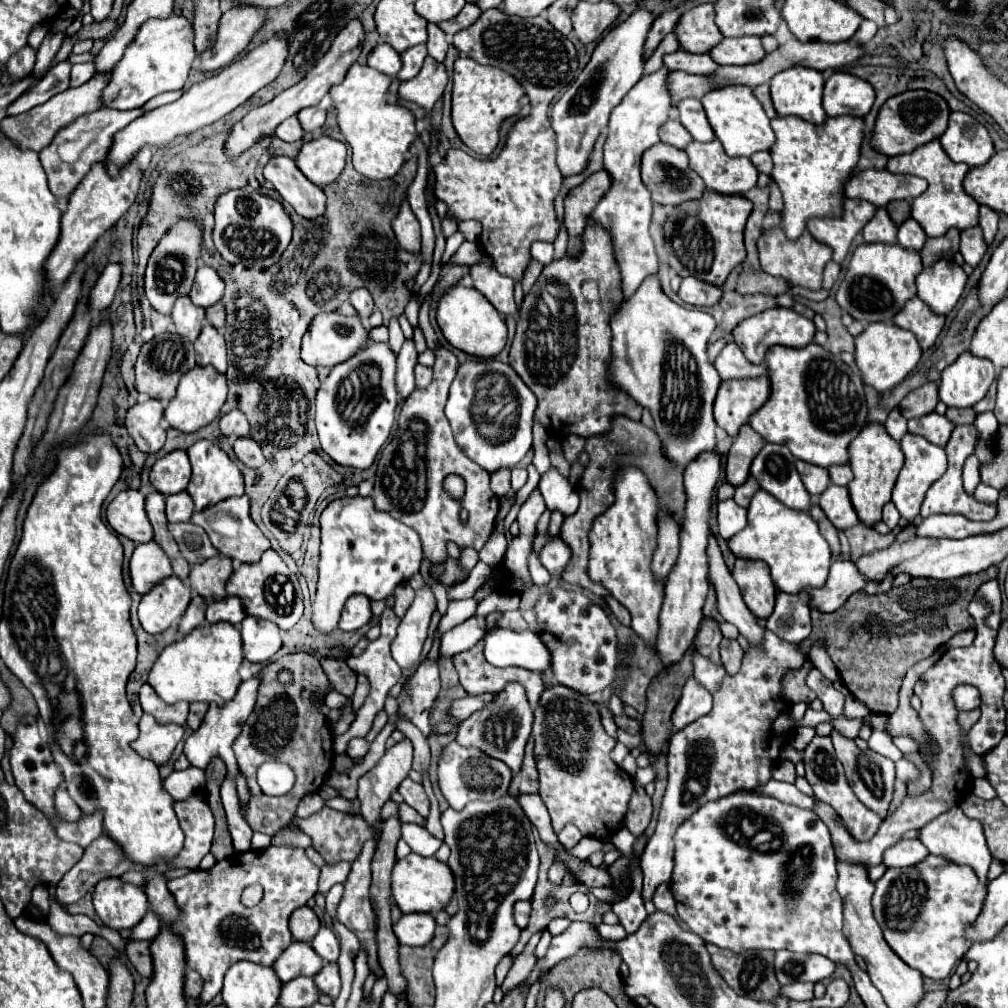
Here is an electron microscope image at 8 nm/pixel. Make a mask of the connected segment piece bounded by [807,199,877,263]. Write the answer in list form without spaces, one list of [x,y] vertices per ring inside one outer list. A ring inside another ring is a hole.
[[[847,199],[845,211],[839,219],[813,219],[809,221],[809,233],[833,249],[833,261],[841,263],[849,251],[851,241],[863,229],[863,225],[873,217],[877,207],[869,201]]]

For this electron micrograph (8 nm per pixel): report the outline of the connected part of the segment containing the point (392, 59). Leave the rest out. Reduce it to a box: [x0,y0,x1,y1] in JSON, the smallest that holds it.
[367,43,403,77]

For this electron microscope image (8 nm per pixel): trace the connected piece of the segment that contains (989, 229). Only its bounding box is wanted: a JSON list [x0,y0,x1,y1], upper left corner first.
[979,205,999,243]

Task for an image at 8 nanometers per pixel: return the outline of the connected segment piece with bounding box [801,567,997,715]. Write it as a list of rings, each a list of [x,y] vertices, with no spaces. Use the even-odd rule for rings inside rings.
[[[989,567],[981,573],[957,577],[953,581],[915,577],[905,587],[891,587],[887,593],[879,595],[857,591],[833,613],[811,609],[813,635],[801,643],[801,649],[809,655],[811,647],[821,641],[853,697],[859,697],[859,701],[867,703],[875,713],[891,715],[899,705],[897,695],[907,669],[931,657],[933,651],[945,645],[953,635],[975,629],[975,621],[967,611],[969,601],[981,583],[995,577],[997,567]],[[899,625],[907,627],[905,635],[897,633]]]

